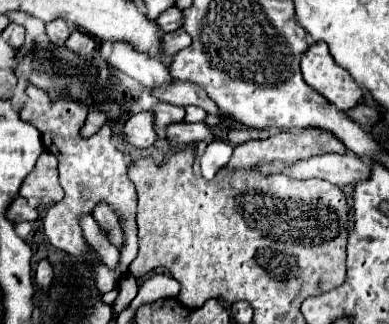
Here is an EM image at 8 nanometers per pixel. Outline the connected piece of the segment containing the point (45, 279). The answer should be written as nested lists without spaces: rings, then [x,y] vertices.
[[[43,259],[35,267],[35,283],[41,287],[41,291],[47,291],[47,287],[51,285],[51,281],[53,281],[53,269],[51,269],[49,261]]]

